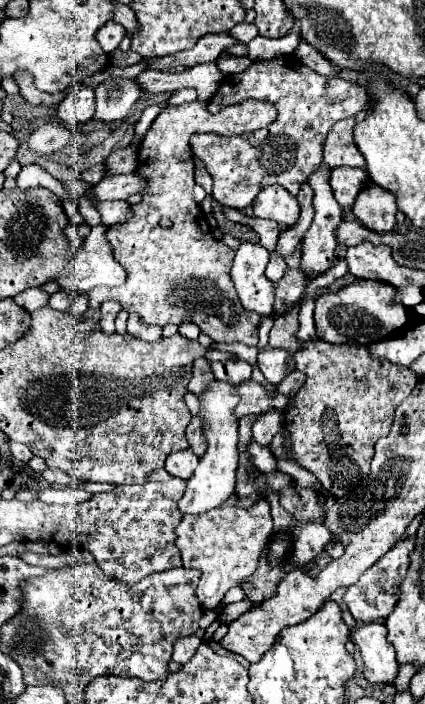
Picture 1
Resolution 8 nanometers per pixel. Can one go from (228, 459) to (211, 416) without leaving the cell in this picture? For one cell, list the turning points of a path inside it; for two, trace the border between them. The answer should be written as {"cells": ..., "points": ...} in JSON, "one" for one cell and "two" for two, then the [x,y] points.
{"cells":"one","points":[[228,458]]}

